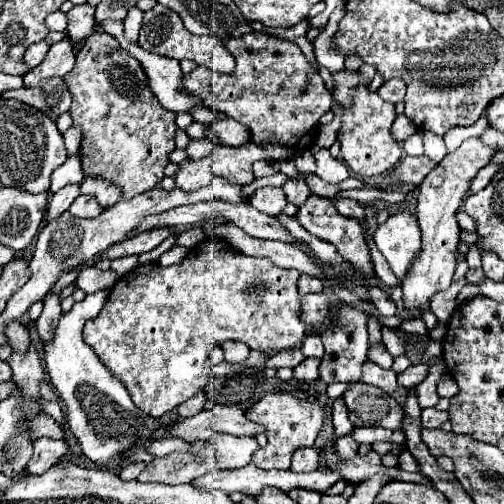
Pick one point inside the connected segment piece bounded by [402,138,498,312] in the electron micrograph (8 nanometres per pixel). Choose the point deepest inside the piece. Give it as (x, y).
(441, 194)

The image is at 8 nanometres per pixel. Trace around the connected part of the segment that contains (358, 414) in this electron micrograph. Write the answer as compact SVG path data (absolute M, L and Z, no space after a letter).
M354 382L344 392L344 402L350 410L354 426L382 426L402 430L402 406L390 396L380 396L380 390Z

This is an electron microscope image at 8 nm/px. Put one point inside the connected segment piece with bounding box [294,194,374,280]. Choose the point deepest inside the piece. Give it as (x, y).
(318, 215)

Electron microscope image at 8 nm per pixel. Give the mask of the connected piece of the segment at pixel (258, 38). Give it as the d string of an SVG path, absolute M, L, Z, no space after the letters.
M248 32L240 38L226 38L223 43L236 58L236 68L230 74L218 74L206 66L196 66L182 78L182 88L204 100L210 110L228 114L228 118L242 122L250 130L250 140L238 147L218 144L206 158L178 164L174 180L176 188L184 192L208 186L214 176L238 186L250 184L254 180L252 164L256 160L290 160L304 152L304 148L310 148L316 140L318 120L332 108L332 96L320 74L310 66L294 42L264 32Z

